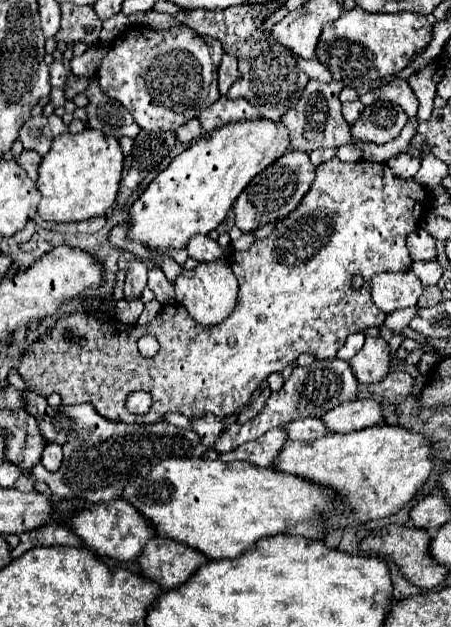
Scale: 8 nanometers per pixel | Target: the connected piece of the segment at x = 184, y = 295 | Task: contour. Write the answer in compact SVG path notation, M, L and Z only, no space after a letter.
M223 259L215 263L201 263L195 271L185 271L175 281L175 299L187 307L189 315L197 323L205 327L219 325L233 313L233 309L237 307L237 293L239 293L237 277L233 275L229 263Z

